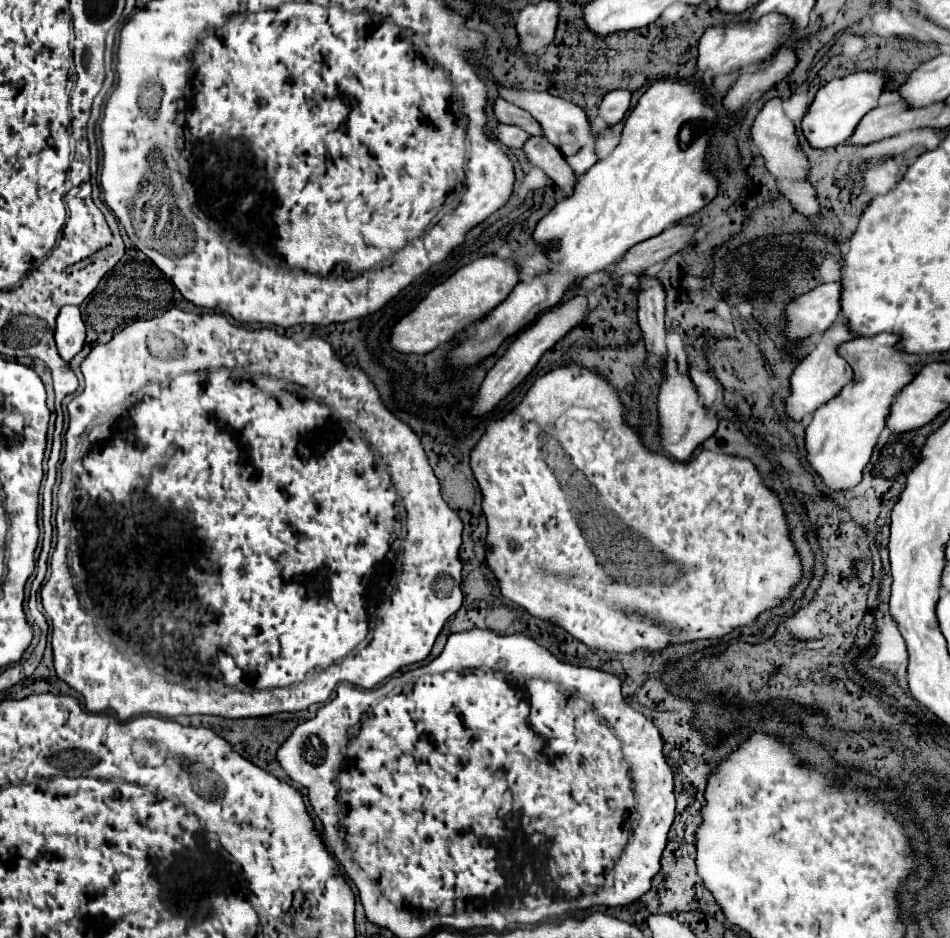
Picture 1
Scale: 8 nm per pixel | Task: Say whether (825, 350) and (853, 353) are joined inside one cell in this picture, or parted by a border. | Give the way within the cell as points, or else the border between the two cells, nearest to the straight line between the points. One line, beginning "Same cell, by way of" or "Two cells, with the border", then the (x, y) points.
Two cells, with the border (824, 405), (837, 398), (840, 391), (843, 391), (844, 387), (854, 379), (854, 370), (837, 352), (840, 343), (849, 341), (854, 337)

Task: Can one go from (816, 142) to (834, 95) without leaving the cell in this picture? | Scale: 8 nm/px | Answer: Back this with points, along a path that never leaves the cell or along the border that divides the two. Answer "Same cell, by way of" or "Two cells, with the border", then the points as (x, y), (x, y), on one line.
Same cell, by way of (824, 119)

